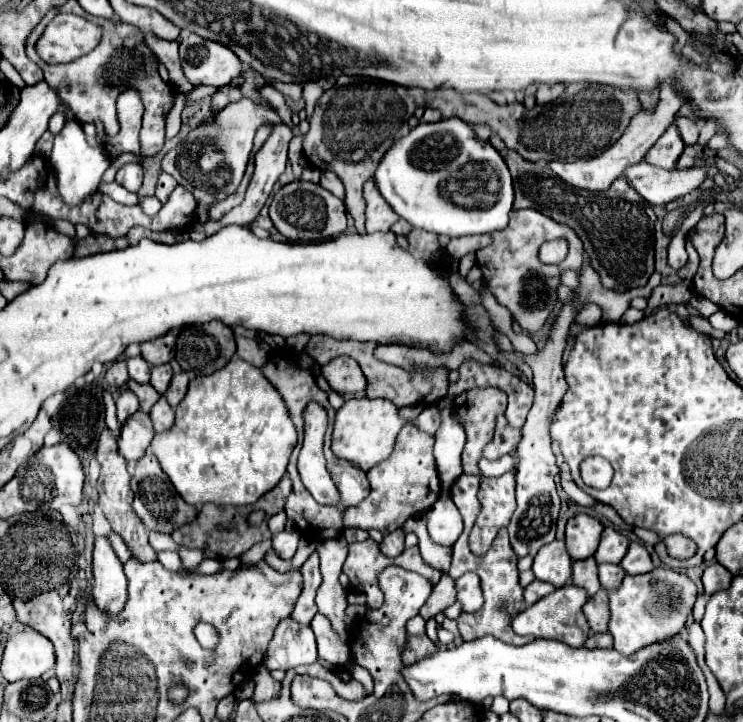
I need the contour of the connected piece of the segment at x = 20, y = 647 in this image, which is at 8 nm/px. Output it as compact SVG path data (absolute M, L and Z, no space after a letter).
M30 629L8 639L2 659L2 673L8 681L40 679L52 667L54 647L44 635Z

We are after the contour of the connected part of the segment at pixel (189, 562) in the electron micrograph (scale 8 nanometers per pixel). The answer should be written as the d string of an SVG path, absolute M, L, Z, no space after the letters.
M182 547L178 553L180 553L180 559L182 559L182 563L184 563L186 569L194 569L204 559L204 553L200 553L200 549Z

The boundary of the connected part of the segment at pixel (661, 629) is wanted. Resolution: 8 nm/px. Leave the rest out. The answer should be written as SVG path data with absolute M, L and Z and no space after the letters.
M654 567L650 573L644 575L626 575L622 587L608 593L610 597L610 633L614 635L614 649L622 655L632 655L644 645L652 645L656 641L666 641L672 635L684 631L686 621L692 613L696 601L696 585L682 573L676 573L670 567Z

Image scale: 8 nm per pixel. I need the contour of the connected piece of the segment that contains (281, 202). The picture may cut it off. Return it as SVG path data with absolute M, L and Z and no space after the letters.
M292 181L274 193L270 203L270 219L274 227L292 241L318 241L336 237L346 231L346 207L344 203L326 191L322 185L310 181Z

